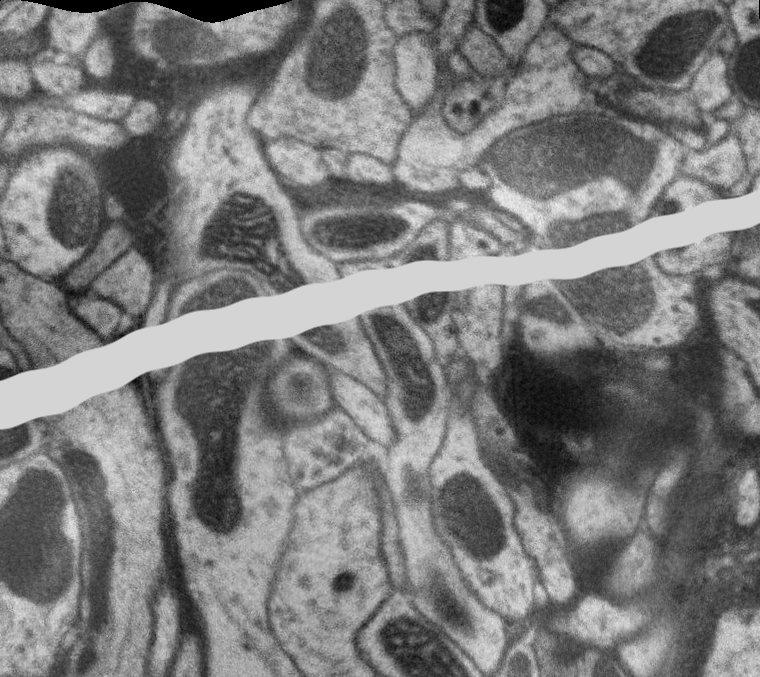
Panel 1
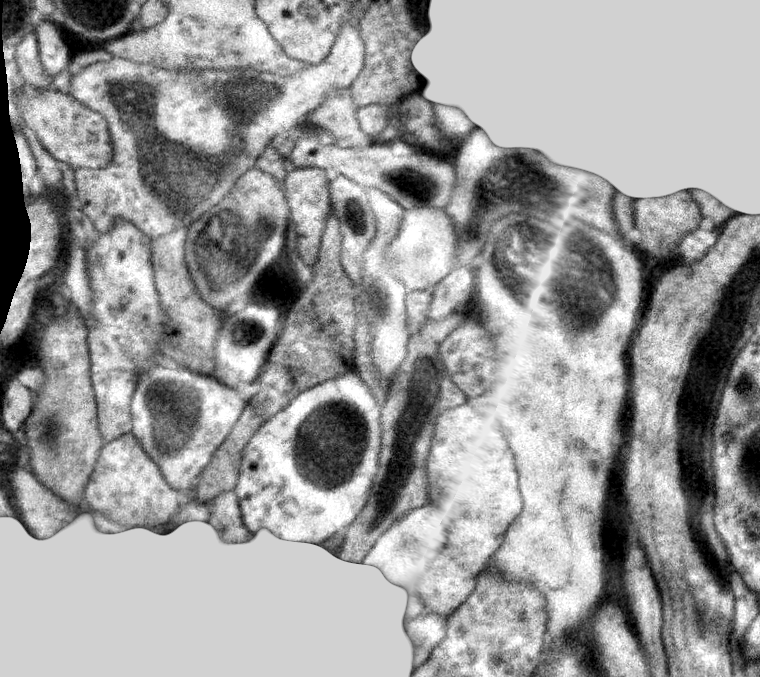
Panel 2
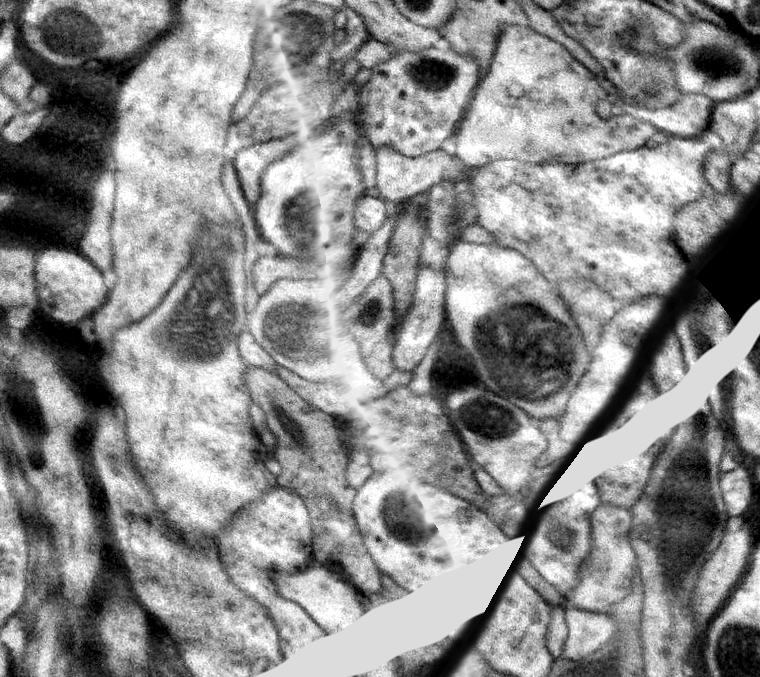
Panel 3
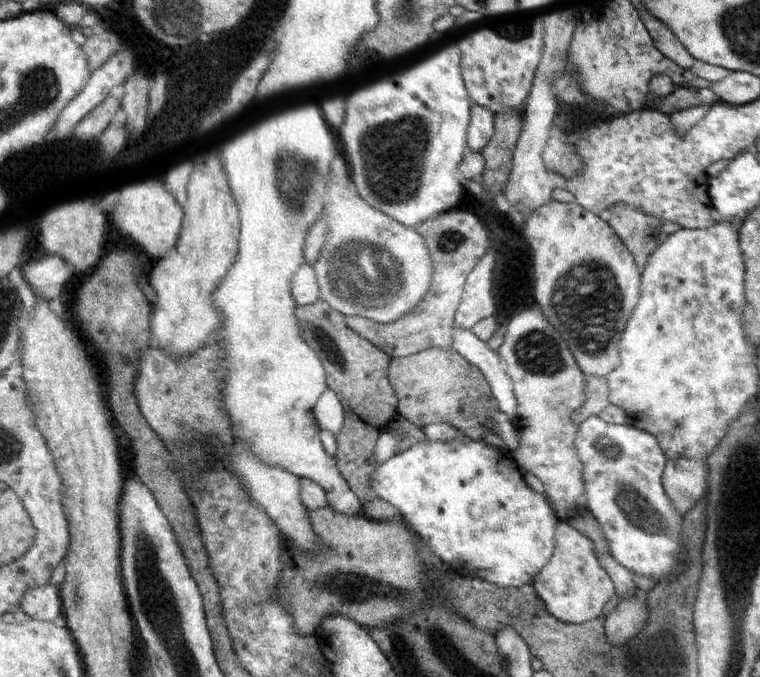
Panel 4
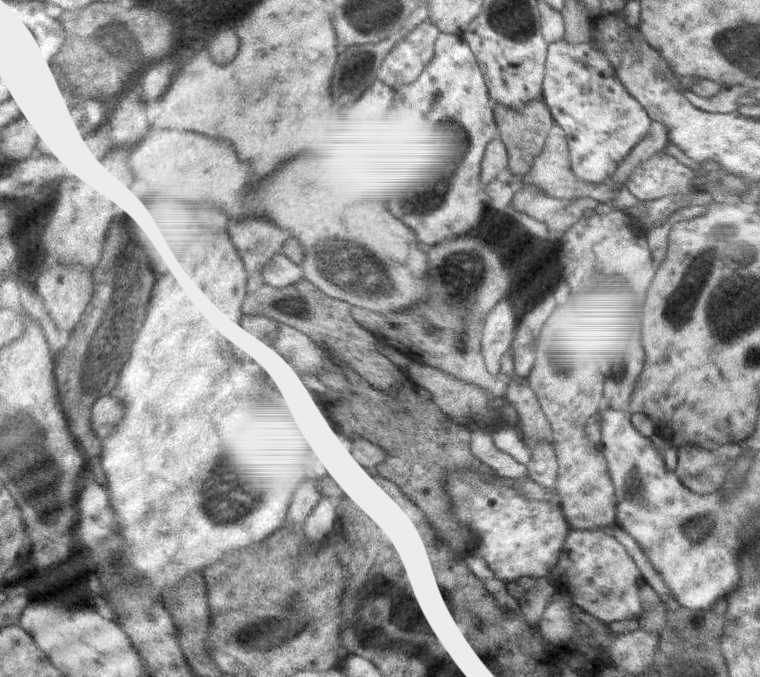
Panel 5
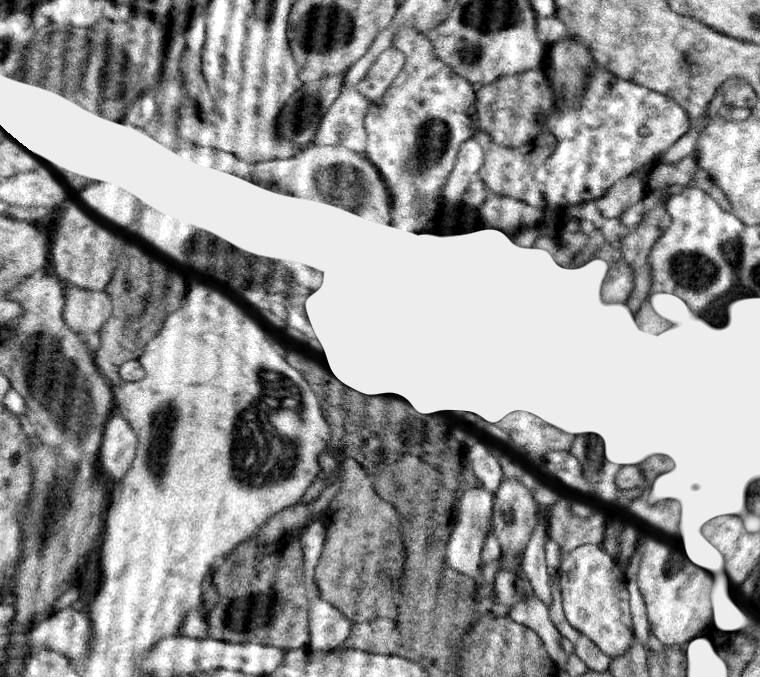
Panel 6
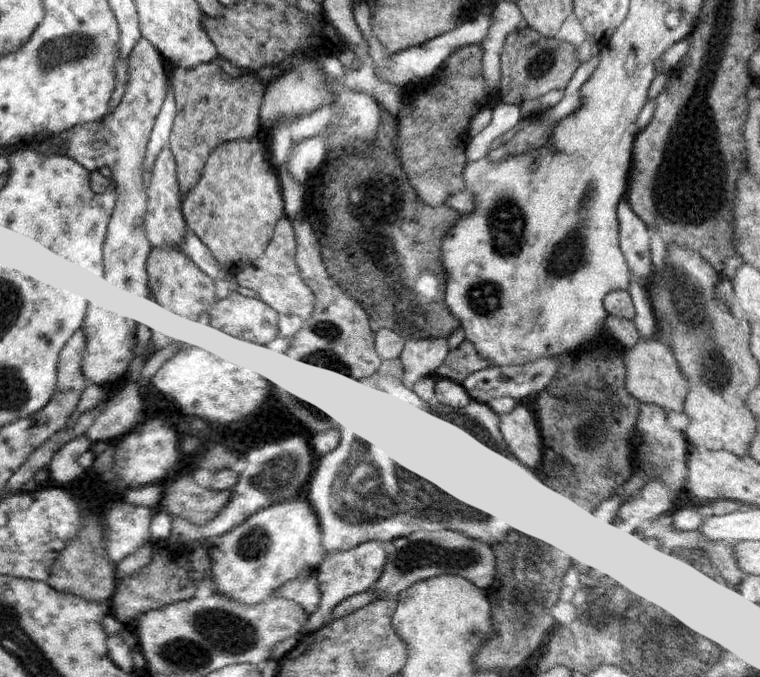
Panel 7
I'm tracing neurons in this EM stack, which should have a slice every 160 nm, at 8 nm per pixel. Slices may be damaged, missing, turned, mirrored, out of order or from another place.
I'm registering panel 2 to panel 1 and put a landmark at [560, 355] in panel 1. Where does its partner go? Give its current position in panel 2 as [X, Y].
[235, 259]

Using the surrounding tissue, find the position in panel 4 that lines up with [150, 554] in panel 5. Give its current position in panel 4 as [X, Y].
[173, 535]

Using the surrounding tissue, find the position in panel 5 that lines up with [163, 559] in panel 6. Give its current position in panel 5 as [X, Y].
[139, 568]

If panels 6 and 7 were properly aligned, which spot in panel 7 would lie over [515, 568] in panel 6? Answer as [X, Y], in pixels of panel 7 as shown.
[265, 61]

